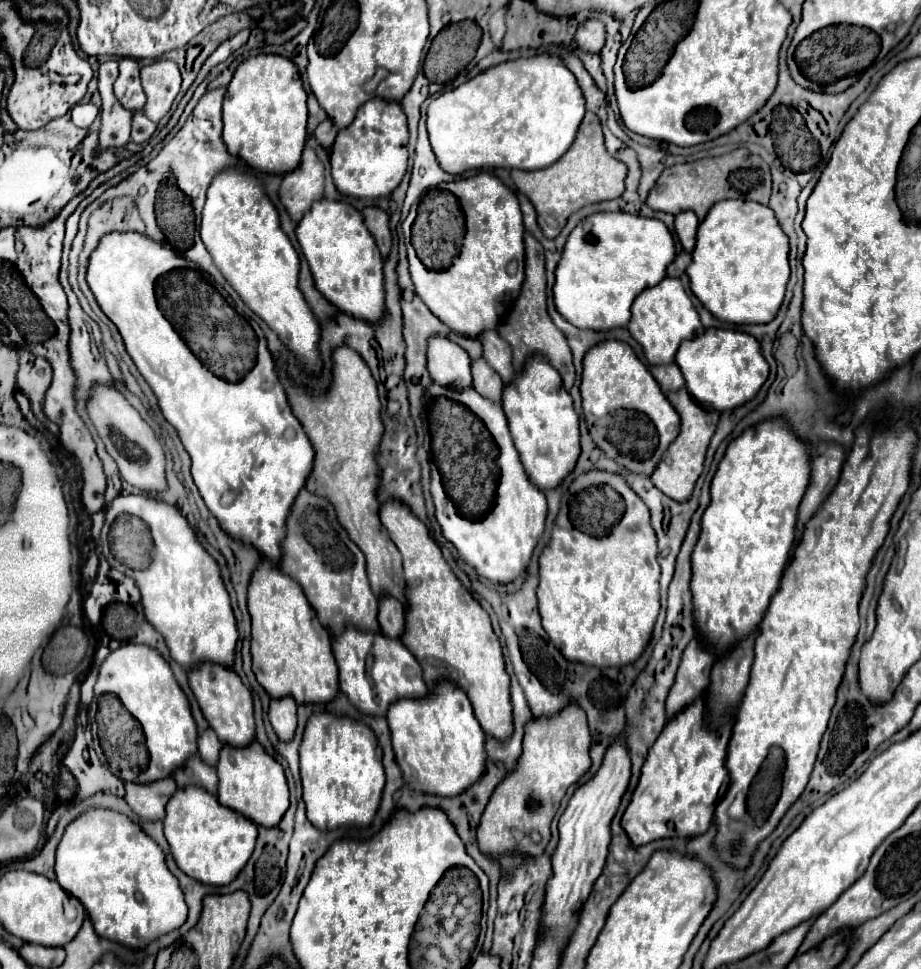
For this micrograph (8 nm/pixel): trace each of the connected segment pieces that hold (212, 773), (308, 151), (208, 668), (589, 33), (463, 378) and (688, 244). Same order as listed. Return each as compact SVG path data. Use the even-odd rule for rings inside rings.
M198 754L192 756L192 760L188 760L188 764L184 764L184 768L180 768L180 772L176 772L176 784L180 784L180 788L194 784L194 786L204 786L208 792L216 792L218 786L218 776L214 766L204 764Z
M306 146L296 170L286 172L280 186L280 200L294 222L300 222L314 200L324 196L324 166L316 150Z
M204 664L204 668L196 668L196 672L188 672L190 688L208 720L208 724L218 734L218 740L230 744L234 748L248 746L256 736L254 714L252 714L252 694L242 684L240 676L228 668L220 668L220 664Z
M588 18L578 26L576 46L584 52L600 52L606 42L606 26L598 18Z
M432 336L428 342L428 372L432 380L454 390L472 386L468 352L446 336Z
M692 210L680 212L676 216L674 228L676 228L676 236L678 236L680 244L684 246L684 250L692 252L694 242L696 242L696 230L698 230L698 218L696 218L696 214Z

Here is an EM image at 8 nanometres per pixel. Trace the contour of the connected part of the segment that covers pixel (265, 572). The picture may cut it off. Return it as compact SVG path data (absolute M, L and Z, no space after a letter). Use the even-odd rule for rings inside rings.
M260 560L248 584L248 612L252 620L252 670L258 684L274 698L292 694L296 702L330 702L340 690L330 634L316 620L300 584L284 576L270 560Z

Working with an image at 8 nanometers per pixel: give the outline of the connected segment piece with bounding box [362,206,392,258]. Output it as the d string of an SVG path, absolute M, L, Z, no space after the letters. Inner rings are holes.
M368 206L362 210L362 214L364 214L368 230L372 232L374 240L378 244L380 254L386 258L390 252L390 246L392 246L392 234L388 228L388 214L384 210L380 210L378 206Z

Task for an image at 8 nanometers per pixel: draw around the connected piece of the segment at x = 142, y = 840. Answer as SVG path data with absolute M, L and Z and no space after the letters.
M88 808L66 826L56 850L56 880L70 896L82 902L100 936L130 948L146 948L160 934L182 926L188 914L184 894L166 866L162 848L126 814L110 808Z

